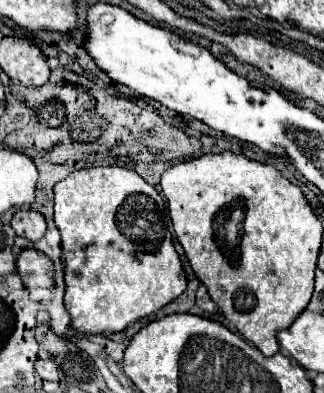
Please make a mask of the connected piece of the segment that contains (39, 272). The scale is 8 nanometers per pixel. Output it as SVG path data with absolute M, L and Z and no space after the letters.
M34 248L22 250L16 270L26 288L54 288L54 264L46 254Z

